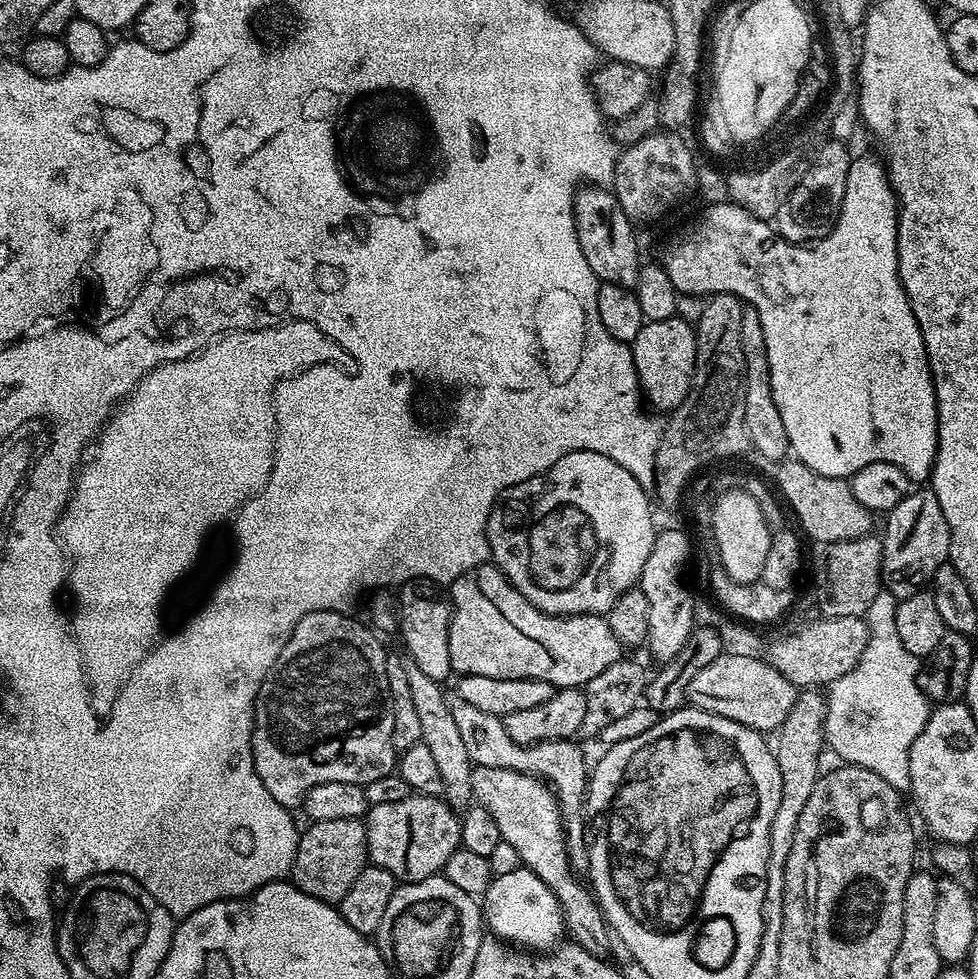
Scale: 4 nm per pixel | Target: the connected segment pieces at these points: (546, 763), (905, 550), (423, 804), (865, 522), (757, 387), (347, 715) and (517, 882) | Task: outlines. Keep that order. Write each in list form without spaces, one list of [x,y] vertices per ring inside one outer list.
[[[454,690],[447,693],[450,714],[458,726],[466,754],[470,754],[475,766],[494,766],[502,770],[518,770],[538,776],[547,782],[560,802],[560,815],[564,822],[564,835],[568,841],[568,861],[573,869],[584,870],[588,866],[586,843],[586,797],[590,764],[584,761],[584,752],[572,740],[543,740],[537,744],[519,744],[506,734],[501,717],[485,714],[470,702],[465,702]]]
[[[920,486],[908,493],[892,512],[887,513],[882,532],[884,557],[880,563],[880,579],[883,591],[895,596],[897,601],[910,598],[916,592],[925,591],[931,585],[932,576],[943,564],[949,563],[950,526],[946,526],[946,514],[942,514],[942,506],[938,506],[938,498],[932,493],[931,487]]]
[[[413,794],[402,802],[371,806],[363,821],[368,860],[375,867],[390,870],[400,884],[413,884],[443,873],[446,858],[460,842],[460,816],[440,796]]]
[[[788,458],[779,465],[776,472],[776,484],[780,487],[779,495],[788,499],[787,507],[792,507],[791,515],[800,519],[799,527],[804,527],[803,535],[817,540],[821,546],[836,544],[840,540],[853,540],[869,535],[873,531],[873,513],[862,506],[852,493],[852,485],[839,476],[823,476],[810,470],[801,460]]]
[[[745,307],[742,314],[742,350],[746,354],[744,367],[746,379],[746,430],[749,445],[760,456],[768,460],[780,462],[789,455],[790,449],[786,438],[786,425],[782,423],[782,414],[778,414],[778,406],[774,406],[774,394],[770,390],[770,370],[766,354],[766,338],[762,334],[762,322],[758,318],[758,310]]]
[[[342,612],[306,614],[306,618],[302,618],[298,622],[298,626],[294,626],[286,646],[282,646],[274,666],[266,674],[266,678],[260,687],[260,692],[256,696],[256,711],[252,726],[254,766],[256,767],[258,778],[262,778],[262,786],[266,786],[269,797],[285,810],[292,810],[291,808],[299,809],[304,803],[304,795],[322,782],[354,782],[355,784],[365,785],[374,782],[374,778],[393,775],[394,769],[397,767],[398,753],[396,747],[392,745],[394,710],[392,709],[392,699],[386,682],[388,656],[386,651],[384,652],[383,646],[380,645],[381,637],[367,623],[361,622],[359,624],[358,621],[351,620],[352,618],[351,615]]]
[[[523,866],[493,879],[482,897],[482,916],[489,933],[509,945],[540,954],[557,947],[566,932],[558,898],[554,898],[550,886],[546,886],[538,874]]]

